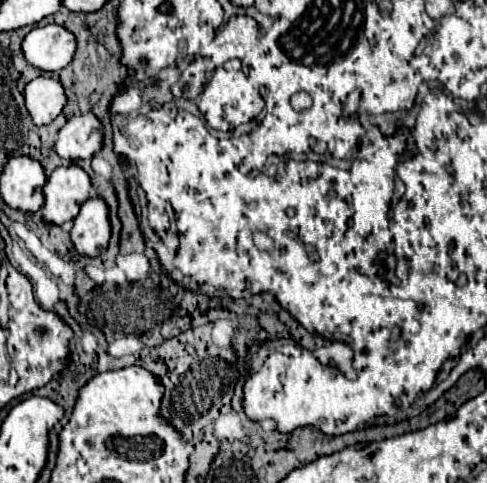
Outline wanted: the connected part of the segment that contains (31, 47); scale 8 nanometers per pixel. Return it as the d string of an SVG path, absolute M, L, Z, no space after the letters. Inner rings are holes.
M57 24L33 28L23 38L23 54L27 58L27 64L45 72L65 68L71 62L73 52L75 36Z

